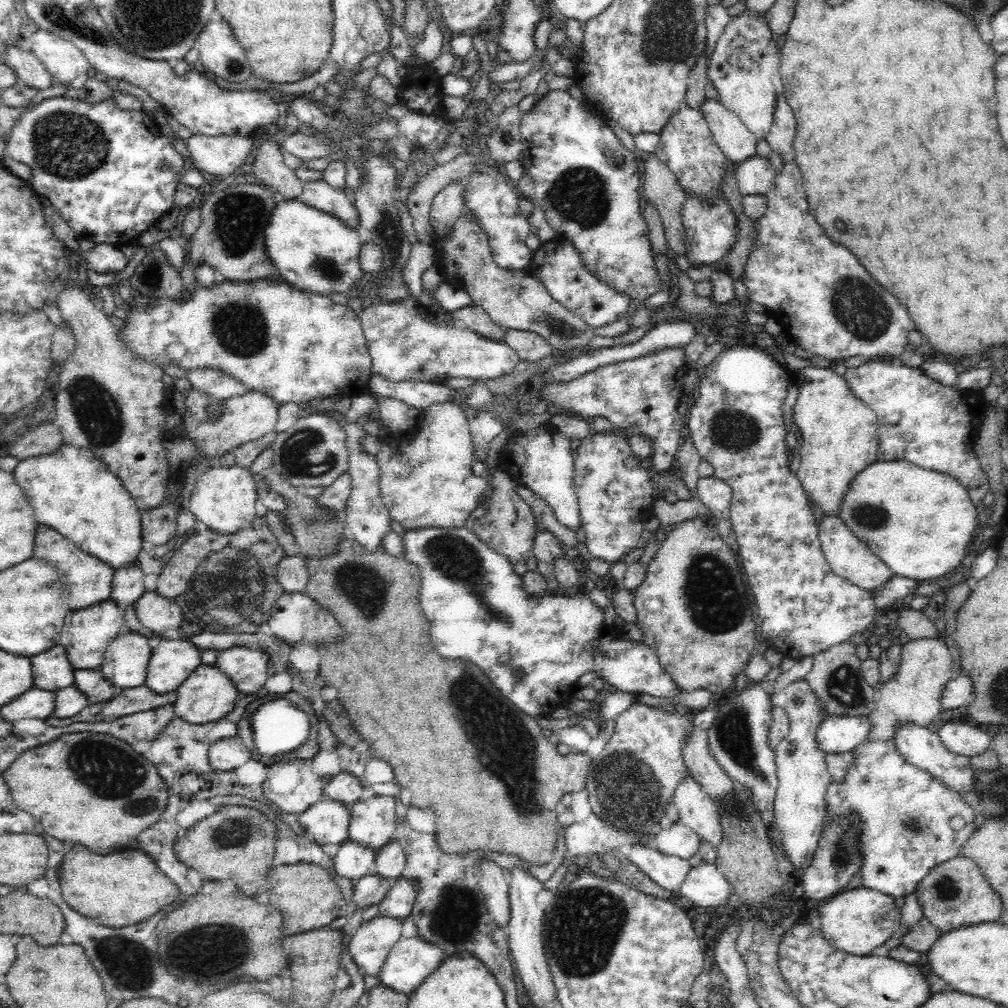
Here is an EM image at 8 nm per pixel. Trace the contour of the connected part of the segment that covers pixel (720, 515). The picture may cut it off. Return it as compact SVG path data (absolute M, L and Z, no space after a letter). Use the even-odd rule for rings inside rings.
M700 478L696 486L696 499L700 500L706 509L710 510L717 517L717 528L721 537L730 549L735 552L739 550L736 541L736 534L729 517L731 501L733 500L732 490L726 482L715 478Z

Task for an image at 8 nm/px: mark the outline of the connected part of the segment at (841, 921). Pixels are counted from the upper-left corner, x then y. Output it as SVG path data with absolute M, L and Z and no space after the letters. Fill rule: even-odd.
M860 886L827 899L819 908L819 923L826 942L844 953L868 957L884 946L900 928L901 909L896 907L892 896Z

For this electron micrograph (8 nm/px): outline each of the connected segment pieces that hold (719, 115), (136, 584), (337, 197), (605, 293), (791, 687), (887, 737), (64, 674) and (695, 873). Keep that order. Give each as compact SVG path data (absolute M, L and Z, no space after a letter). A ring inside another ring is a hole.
M705 98L699 112L704 116L716 144L732 162L737 164L756 154L757 138L720 101Z
M138 560L129 565L122 565L113 572L111 599L119 605L130 606L145 592L144 571Z
M322 179L303 181L303 191L298 200L306 206L334 215L348 223L350 227L358 227L357 214L348 191L330 186Z
M559 234L540 247L542 247L542 254L546 257L542 266L532 268L533 273L536 278L544 282L550 295L562 306L584 319L593 329L614 324L626 316L632 301L631 297L624 291L616 291L596 277L583 262L580 251L576 249L572 241Z
M806 679L790 682L783 688L786 694L783 709L789 724L787 736L778 744L775 751L776 774L779 782L773 800L773 816L781 830L781 838L787 850L789 861L798 875L807 867L816 852L821 837L823 821L825 786L831 776L825 763L825 752L819 749L817 742L818 728L825 719L826 712Z
M940 638L910 640L906 646L903 646L902 662L898 666L896 676L876 686L876 689L880 690L881 698L868 714L872 721L872 730L868 734L867 741L882 740L893 742L894 745L893 730L902 721L928 727L928 724L945 710L941 703L942 692L946 690L946 684L954 678L951 667L950 644L946 644Z
M54 646L52 650L30 658L34 688L42 688L48 692L56 692L58 688L66 688L74 682L74 667L67 659L62 646Z
M701 861L691 867L678 890L688 902L698 906L724 904L730 895L730 886L715 863Z

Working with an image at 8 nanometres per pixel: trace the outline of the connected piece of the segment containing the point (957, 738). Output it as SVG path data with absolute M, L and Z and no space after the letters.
M949 720L937 728L938 739L954 754L976 756L984 749L992 747L984 732L966 724L964 720Z

